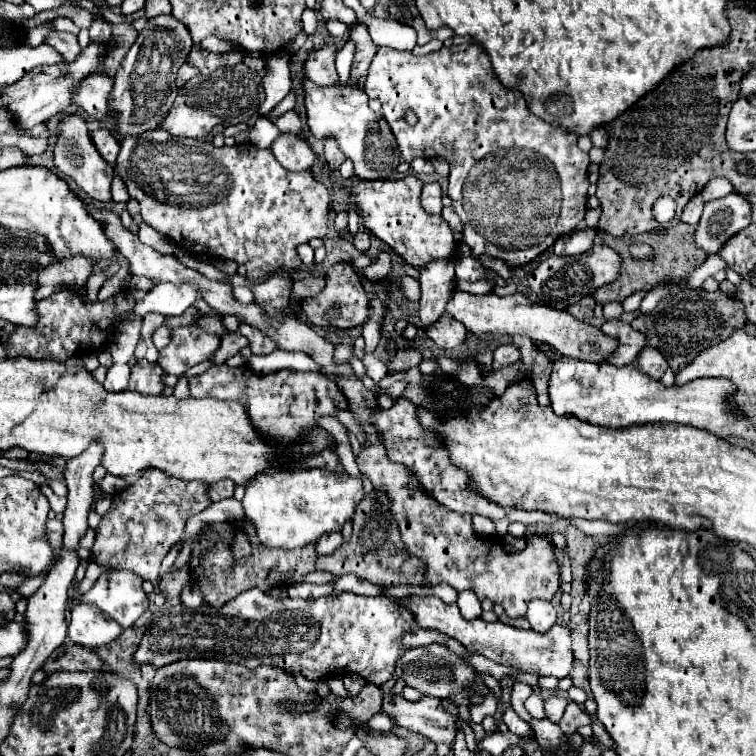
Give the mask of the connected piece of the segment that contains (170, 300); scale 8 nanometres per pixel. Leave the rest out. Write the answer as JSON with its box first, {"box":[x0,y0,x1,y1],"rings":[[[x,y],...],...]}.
{"box":[134,282,202,316],"rings":[[[162,282],[154,286],[146,294],[146,298],[134,306],[134,312],[138,316],[144,316],[146,312],[162,312],[164,316],[178,316],[198,300],[202,300],[202,290],[198,290],[198,286],[190,286],[190,282],[184,282],[182,286]]]}

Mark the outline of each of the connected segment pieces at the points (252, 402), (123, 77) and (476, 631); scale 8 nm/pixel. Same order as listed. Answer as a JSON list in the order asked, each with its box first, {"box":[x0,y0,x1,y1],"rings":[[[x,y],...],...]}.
[{"box":[188,364,348,446],"rings":[[[222,364],[222,366],[212,366],[204,374],[188,378],[188,386],[190,386],[190,396],[194,396],[194,398],[202,398],[202,394],[204,394],[208,398],[242,402],[242,406],[246,406],[246,412],[250,414],[250,420],[254,422],[254,430],[262,430],[262,434],[272,434],[272,438],[278,442],[278,446],[290,446],[290,442],[294,442],[294,438],[298,438],[298,434],[302,434],[302,430],[314,430],[314,426],[318,426],[320,416],[338,416],[338,412],[348,410],[346,396],[322,372],[278,370],[278,372],[262,376],[262,374],[252,372],[250,366],[230,368],[230,366]]]},{"box":[110,14,194,138],"rings":[[[160,14],[144,24],[114,78],[114,94],[110,106],[118,112],[118,128],[114,132],[116,138],[160,128],[178,94],[176,72],[186,62],[192,46],[194,42],[186,30],[186,24],[178,22],[174,14]]]},{"box":[400,596,574,678],"rings":[[[406,596],[400,600],[400,604],[412,610],[418,626],[440,630],[442,634],[458,640],[470,652],[478,652],[496,664],[506,664],[506,666],[522,670],[522,672],[532,672],[538,676],[556,676],[556,678],[564,678],[572,670],[574,656],[572,656],[572,648],[570,648],[570,628],[568,626],[554,624],[546,634],[538,634],[534,630],[520,630],[520,628],[502,624],[502,622],[490,624],[482,618],[464,620],[460,616],[460,610],[456,604],[444,604],[440,598],[434,598],[434,596],[424,596],[424,598]]]}]

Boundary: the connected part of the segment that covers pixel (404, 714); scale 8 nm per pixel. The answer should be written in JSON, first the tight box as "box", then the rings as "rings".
{"box":[382,678,456,742],"rings":[[[394,678],[382,684],[386,698],[382,700],[382,714],[390,716],[398,726],[426,736],[432,742],[452,742],[456,736],[454,718],[442,708],[440,698],[422,696],[418,702],[408,702],[404,696],[394,694]]]}

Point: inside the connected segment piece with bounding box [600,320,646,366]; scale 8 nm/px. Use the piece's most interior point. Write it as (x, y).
(631, 343)

